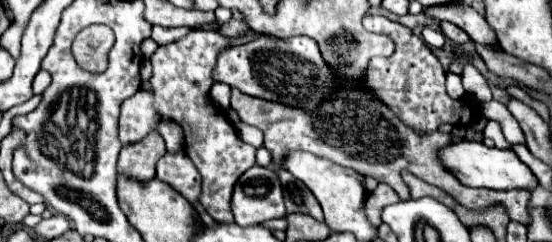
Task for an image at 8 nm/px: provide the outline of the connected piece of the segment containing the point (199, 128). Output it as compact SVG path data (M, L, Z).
M190 31L186 37L162 45L150 57L152 61L152 89L138 89L134 97L128 97L122 103L118 119L118 139L120 143L134 145L144 139L148 133L156 131L158 117L174 121L184 131L184 151L196 165L202 175L202 197L200 203L220 223L234 223L230 211L230 197L236 179L254 165L256 147L244 143L234 125L226 119L226 113L216 107L210 99L210 87L214 85L214 65L218 53L228 49L232 43L230 37L218 31Z

